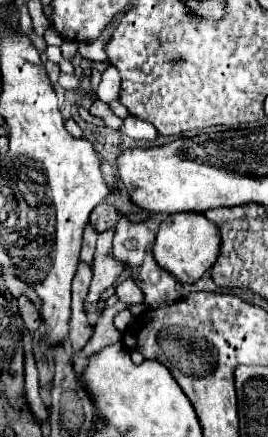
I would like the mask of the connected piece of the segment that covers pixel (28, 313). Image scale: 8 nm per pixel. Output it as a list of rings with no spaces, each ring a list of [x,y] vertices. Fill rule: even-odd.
[[[19,297],[19,299],[17,299],[17,307],[19,307],[19,311],[21,311],[21,317],[23,317],[23,321],[25,321],[25,327],[27,327],[29,331],[37,331],[39,325],[41,325],[41,317],[39,317],[37,307],[35,307],[27,297]]]

